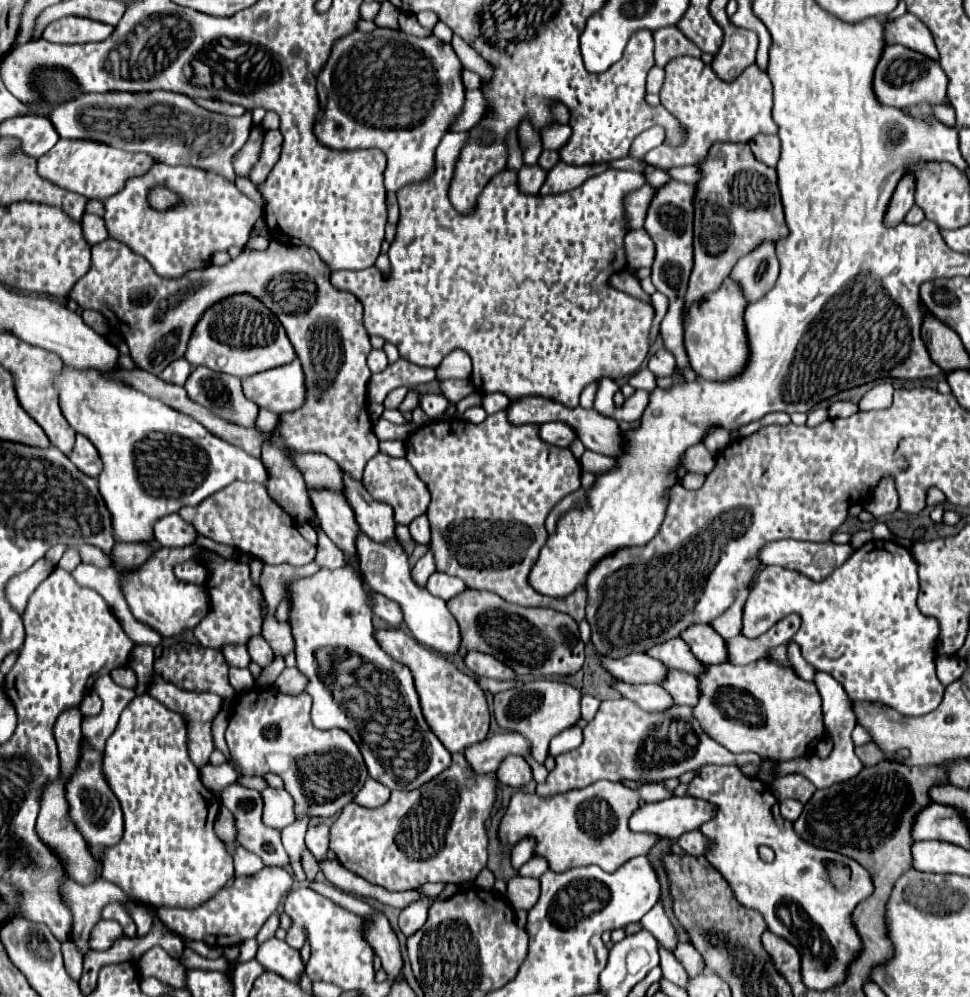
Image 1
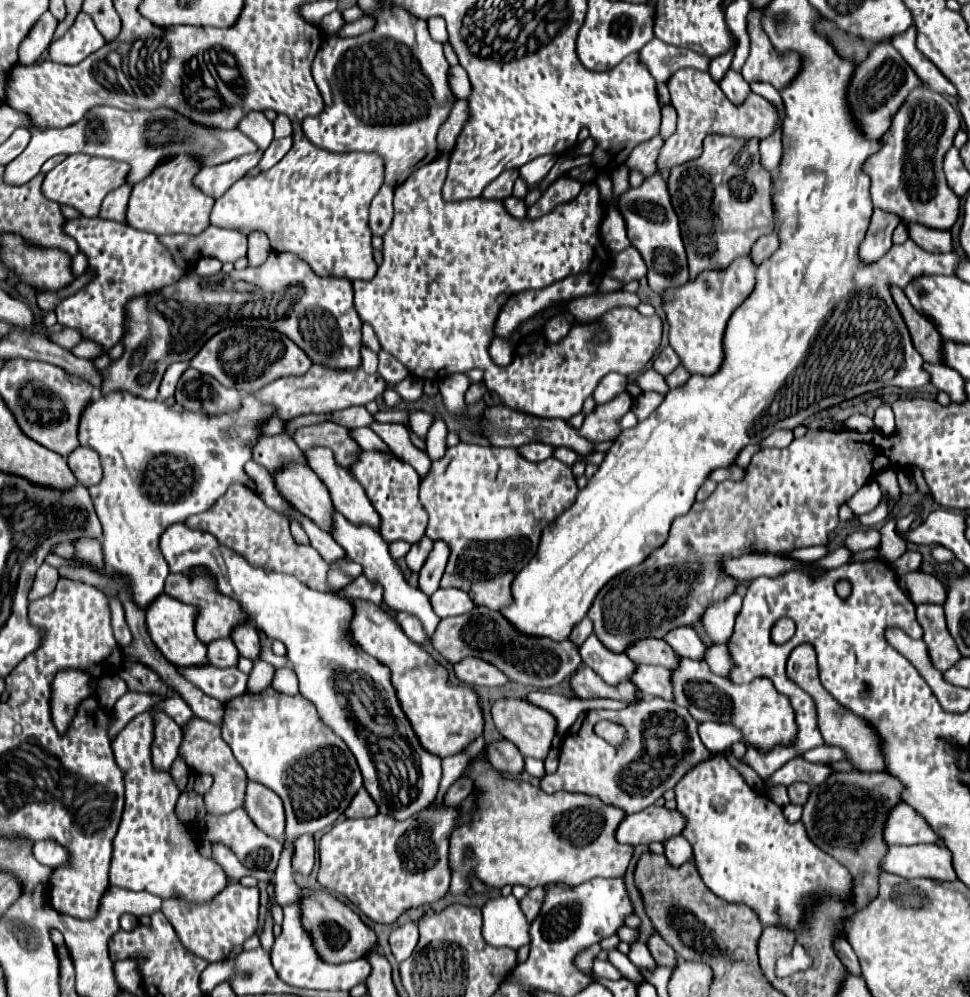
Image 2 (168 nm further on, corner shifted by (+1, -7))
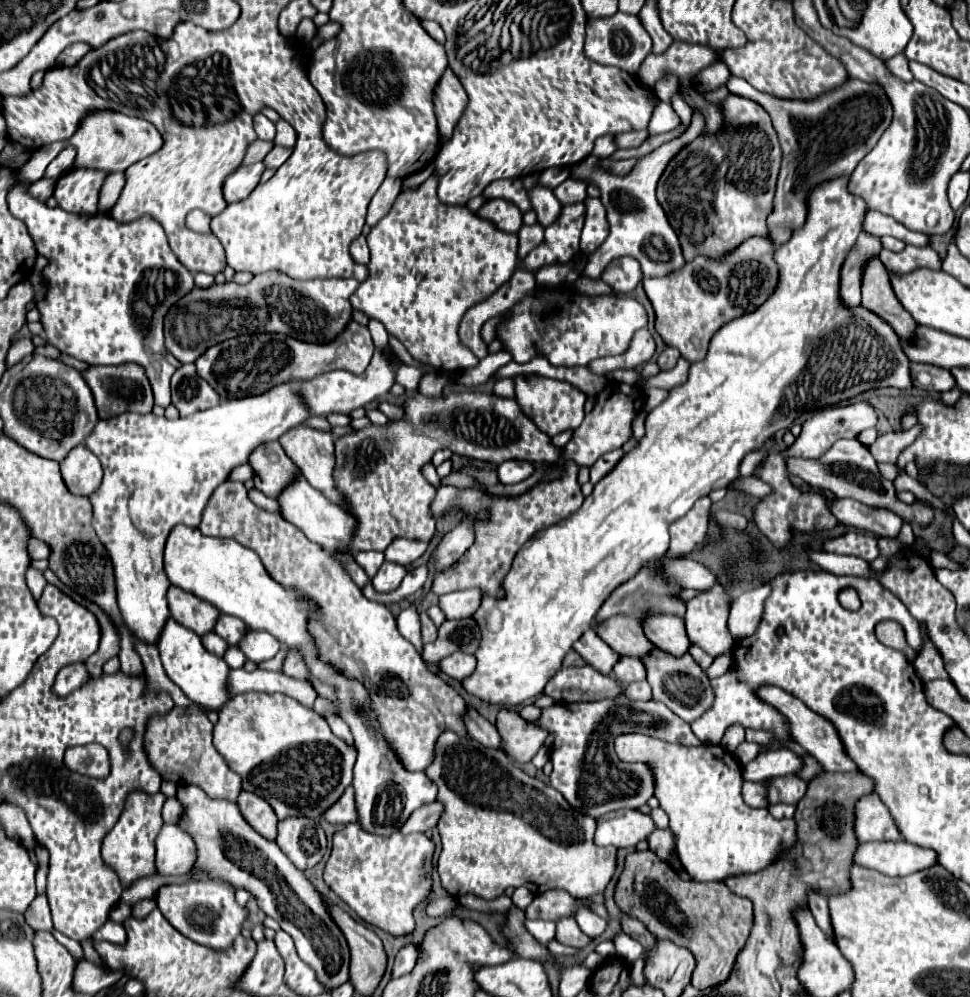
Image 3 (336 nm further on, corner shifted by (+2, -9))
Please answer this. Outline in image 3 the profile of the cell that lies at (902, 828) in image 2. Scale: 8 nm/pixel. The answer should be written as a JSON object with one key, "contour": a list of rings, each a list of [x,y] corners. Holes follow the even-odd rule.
{"contour":[[[868,794],[858,802],[856,834],[860,842],[898,842],[904,840],[890,810],[878,798],[878,794]]]}

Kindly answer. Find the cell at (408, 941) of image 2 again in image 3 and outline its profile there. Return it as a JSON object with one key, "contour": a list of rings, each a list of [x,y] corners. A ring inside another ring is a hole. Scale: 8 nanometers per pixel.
{"contour":[[[404,944],[398,954],[396,954],[396,962],[394,962],[394,970],[392,970],[392,978],[398,978],[402,974],[408,974],[418,958],[418,946],[416,944]]]}

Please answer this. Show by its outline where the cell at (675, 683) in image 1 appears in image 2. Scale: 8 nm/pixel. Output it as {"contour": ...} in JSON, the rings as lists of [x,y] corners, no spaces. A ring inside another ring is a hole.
{"contour":[[[639,664],[631,674],[631,682],[649,698],[661,696],[665,700],[673,700],[673,686],[671,686],[671,670],[663,666],[647,666]]]}

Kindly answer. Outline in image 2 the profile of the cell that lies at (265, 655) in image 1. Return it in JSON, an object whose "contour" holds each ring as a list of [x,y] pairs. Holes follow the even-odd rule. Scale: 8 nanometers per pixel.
{"contour":[[[251,622],[237,624],[237,628],[233,628],[231,640],[237,646],[241,656],[245,656],[249,660],[257,660],[259,658],[261,640],[259,640],[259,634],[257,634],[257,630],[255,630],[255,626]]]}

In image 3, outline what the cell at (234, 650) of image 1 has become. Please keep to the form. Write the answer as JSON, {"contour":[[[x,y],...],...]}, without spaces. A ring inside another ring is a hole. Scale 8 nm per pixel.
{"contour":[[[214,632],[202,636],[202,642],[204,642],[204,646],[206,646],[212,654],[216,654],[218,658],[222,658],[222,656],[226,654],[226,650],[228,650],[228,644],[226,644],[218,634],[214,634]]]}

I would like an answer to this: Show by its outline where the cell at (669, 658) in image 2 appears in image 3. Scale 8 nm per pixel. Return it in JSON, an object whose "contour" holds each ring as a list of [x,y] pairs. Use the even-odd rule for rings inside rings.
{"contour":[[[610,618],[610,622],[602,622],[602,626],[594,624],[594,630],[620,656],[644,658],[656,648],[646,638],[644,628],[638,622],[630,622],[630,618]]]}

